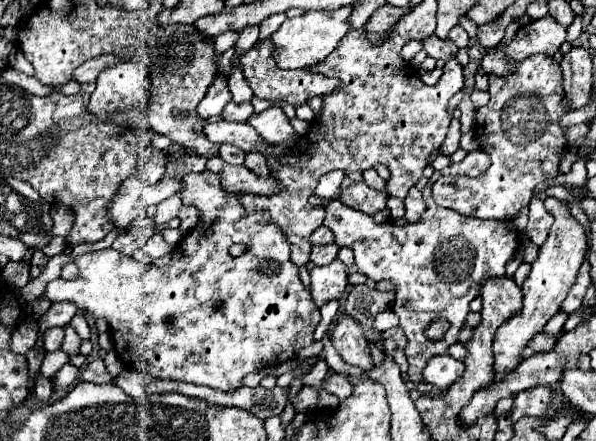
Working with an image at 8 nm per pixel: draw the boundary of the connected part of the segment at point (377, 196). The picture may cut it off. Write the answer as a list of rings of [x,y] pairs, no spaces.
[[[358,181],[358,183],[352,183],[350,187],[342,189],[340,193],[340,199],[352,207],[352,209],[360,209],[368,215],[374,215],[378,211],[382,211],[386,207],[386,201],[388,201],[388,191],[376,191],[376,189],[370,189],[364,181]]]

